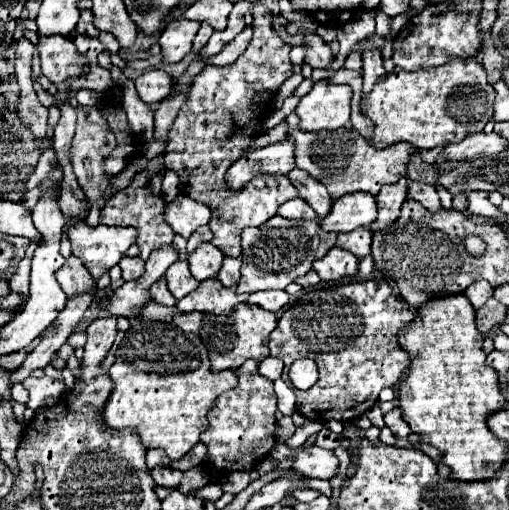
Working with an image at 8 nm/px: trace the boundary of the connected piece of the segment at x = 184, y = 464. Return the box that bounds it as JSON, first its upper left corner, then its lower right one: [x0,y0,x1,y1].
[171,442,205,472]

